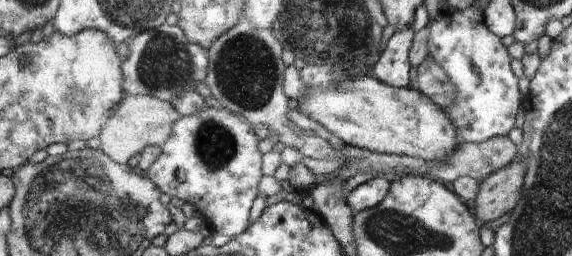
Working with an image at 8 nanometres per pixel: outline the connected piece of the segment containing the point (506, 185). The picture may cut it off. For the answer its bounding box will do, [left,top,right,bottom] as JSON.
[475,158,527,225]

